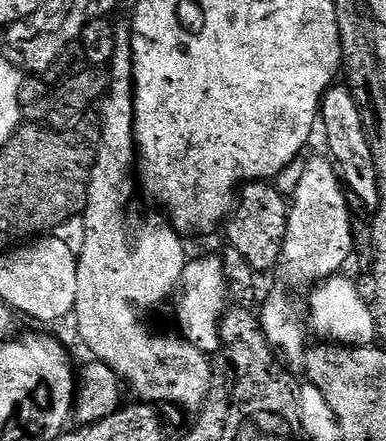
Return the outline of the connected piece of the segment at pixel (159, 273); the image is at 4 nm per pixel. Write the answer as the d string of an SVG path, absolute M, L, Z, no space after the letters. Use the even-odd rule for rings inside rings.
M122 25L116 27L116 48L114 49L114 57L110 64L110 74L113 80L112 95L109 95L107 111L105 112L105 128L102 132L102 149L99 150L97 161L92 165L92 176L90 177L90 185L88 186L88 204L84 207L82 222L84 222L84 244L78 247L78 297L76 298L76 310L74 312L74 320L76 319L76 331L80 334L82 342L88 346L88 351L93 360L98 363L104 363L113 370L117 375L121 384L125 388L128 387L137 395L137 400L143 401L148 405L161 405L160 403L181 403L182 406L188 407L191 403L200 405L205 402L210 386L208 382L212 379L212 367L208 364L209 356L201 351L199 347L195 347L193 343L188 342L183 337L171 339L168 335L151 335L148 332L146 324L140 320L140 311L136 307L156 307L168 294L175 292L181 286L184 277L184 267L190 262L190 255L184 252L184 243L179 234L167 222L152 223L149 227L144 227L136 235L136 240L133 243L128 243L128 223L124 220L124 210L128 207L128 202L132 199L132 179L134 183L134 164L138 159L138 148L136 145L136 86L132 80L132 28L131 26Z

